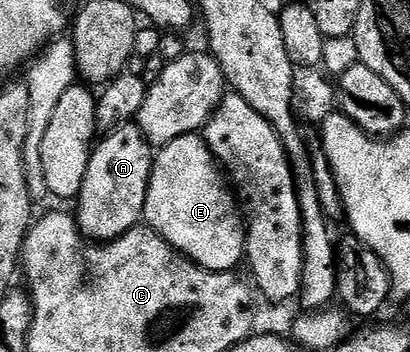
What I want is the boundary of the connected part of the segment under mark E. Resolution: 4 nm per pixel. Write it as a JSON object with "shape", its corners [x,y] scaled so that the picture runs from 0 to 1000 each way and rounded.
{"shape":[[[485,375],[456,378],[424,395],[412,412],[400,412],[385,423],[371,460],[371,494],[361,511],[361,540],[356,543],[356,577],[351,580],[349,625],[356,631],[359,648],[373,651],[385,670],[410,688],[432,719],[451,727],[459,739],[471,741],[478,753],[488,753],[498,764],[510,764],[524,776],[561,776],[578,759],[576,750],[598,739],[595,713],[595,668],[600,642],[590,625],[588,597],[580,591],[578,563],[571,557],[568,540],[551,523],[549,494],[541,489],[539,472],[532,466],[517,432],[510,429],[507,412],[498,403],[495,386]]]}

